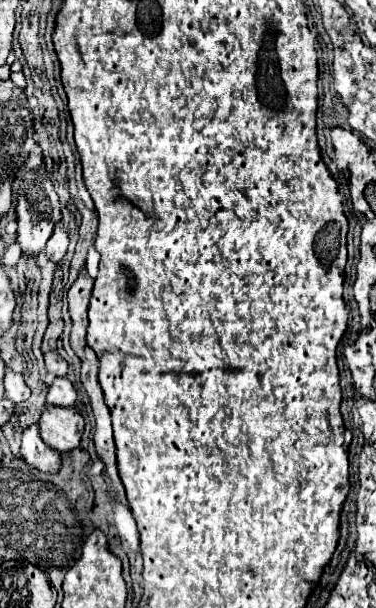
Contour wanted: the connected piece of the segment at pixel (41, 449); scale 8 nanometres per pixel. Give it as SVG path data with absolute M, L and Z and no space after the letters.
M37 425L25 429L21 441L21 457L29 467L43 473L57 473L61 469L61 455L43 443Z

